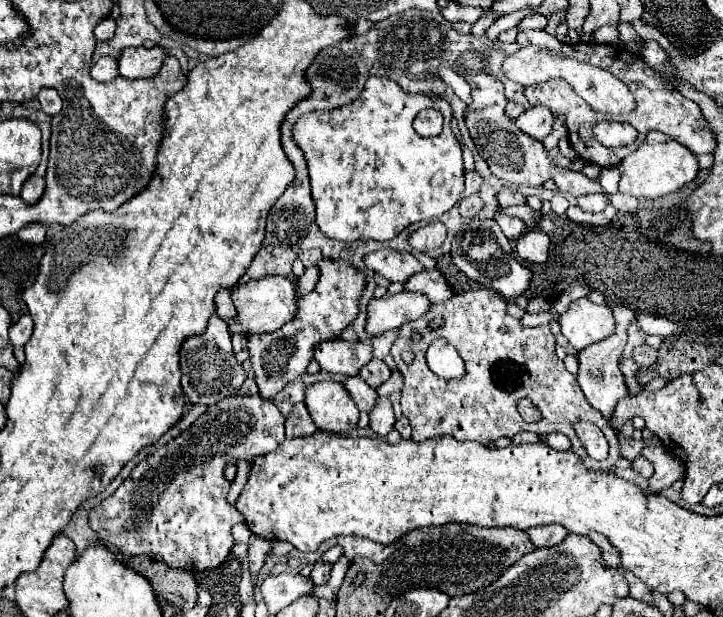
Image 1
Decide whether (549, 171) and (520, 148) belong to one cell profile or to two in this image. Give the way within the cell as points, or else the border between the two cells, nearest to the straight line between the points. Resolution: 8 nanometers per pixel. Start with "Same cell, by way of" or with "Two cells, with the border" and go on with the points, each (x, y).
Same cell, by way of (545, 165)

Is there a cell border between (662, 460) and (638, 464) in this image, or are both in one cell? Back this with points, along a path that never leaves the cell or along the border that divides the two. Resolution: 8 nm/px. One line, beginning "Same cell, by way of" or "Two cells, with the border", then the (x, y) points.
Two cells, with the border (641, 455), (647, 458), (647, 460), (650, 460), (654, 466), (654, 474), (653, 476), (651, 476), (651, 478), (648, 479)

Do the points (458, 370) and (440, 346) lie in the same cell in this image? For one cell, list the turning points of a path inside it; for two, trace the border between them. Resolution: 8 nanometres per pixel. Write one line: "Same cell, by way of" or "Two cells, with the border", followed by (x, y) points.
Same cell, by way of (448, 358)

